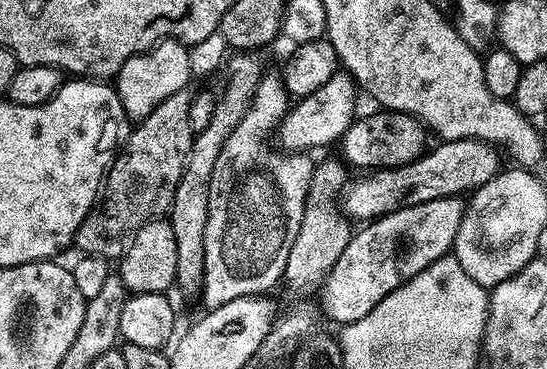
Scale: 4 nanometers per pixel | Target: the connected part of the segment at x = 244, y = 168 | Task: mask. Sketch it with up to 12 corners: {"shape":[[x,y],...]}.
{"shape":[[264,75],[209,186],[207,310],[283,280],[311,185]]}

